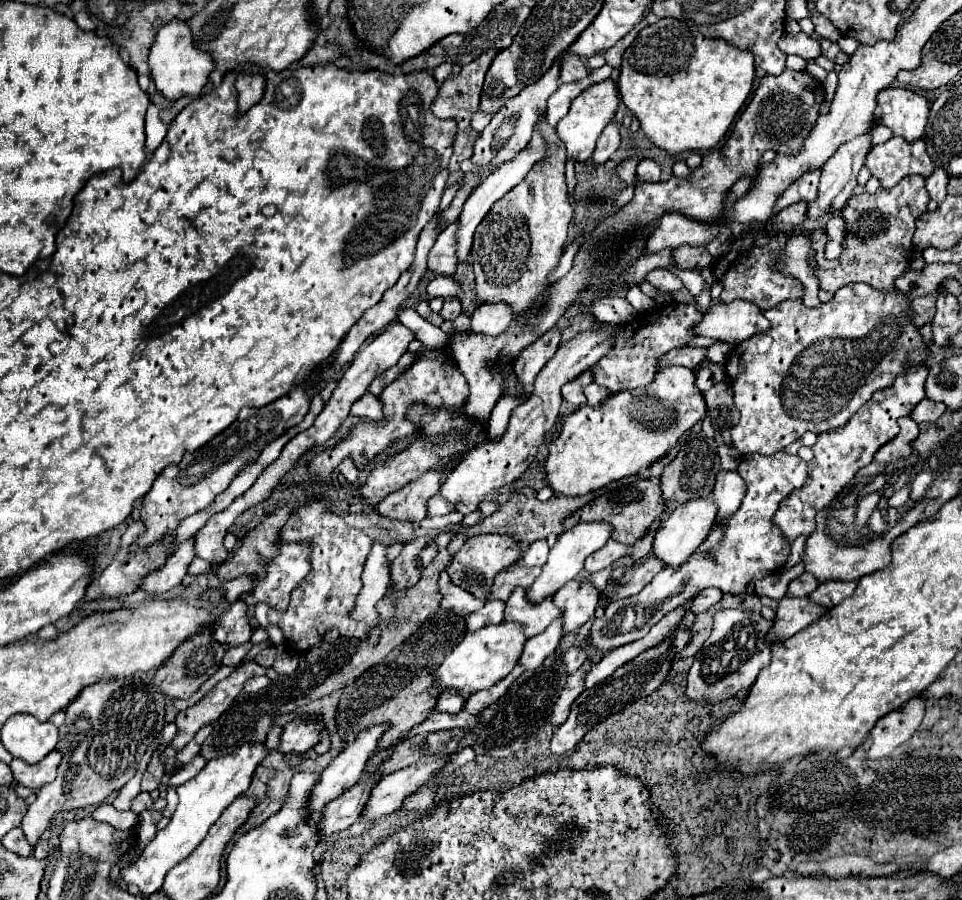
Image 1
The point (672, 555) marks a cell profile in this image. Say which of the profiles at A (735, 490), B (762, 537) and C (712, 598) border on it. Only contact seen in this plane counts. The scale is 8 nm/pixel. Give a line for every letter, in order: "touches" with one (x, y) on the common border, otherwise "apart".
A: touches (715, 509)
B: touches (692, 554)
C: apart

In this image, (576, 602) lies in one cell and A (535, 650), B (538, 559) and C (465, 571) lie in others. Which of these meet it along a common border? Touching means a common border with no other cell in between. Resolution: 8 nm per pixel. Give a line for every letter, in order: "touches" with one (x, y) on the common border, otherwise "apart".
A: touches (560, 627)
B: apart
C: apart

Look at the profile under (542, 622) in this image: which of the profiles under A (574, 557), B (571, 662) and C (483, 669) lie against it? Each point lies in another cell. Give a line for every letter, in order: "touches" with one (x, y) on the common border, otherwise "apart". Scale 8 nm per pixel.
A: touches (534, 602)
B: apart
C: touches (519, 624)

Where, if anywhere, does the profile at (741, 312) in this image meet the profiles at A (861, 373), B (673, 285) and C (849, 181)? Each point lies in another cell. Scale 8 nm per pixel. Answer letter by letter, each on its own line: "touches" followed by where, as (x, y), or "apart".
A: touches (757, 333)
B: apart
C: apart

